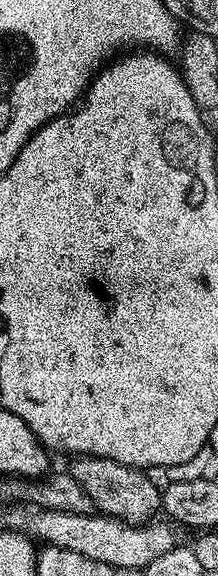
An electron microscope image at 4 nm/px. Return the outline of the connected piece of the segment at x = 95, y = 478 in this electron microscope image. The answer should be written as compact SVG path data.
M77 456L73 461L76 462L70 466L72 478L84 486L86 495L90 495L90 499L94 499L97 514L113 517L131 525L143 525L157 516L161 490L158 485L156 489L147 472L112 461L108 457Z

